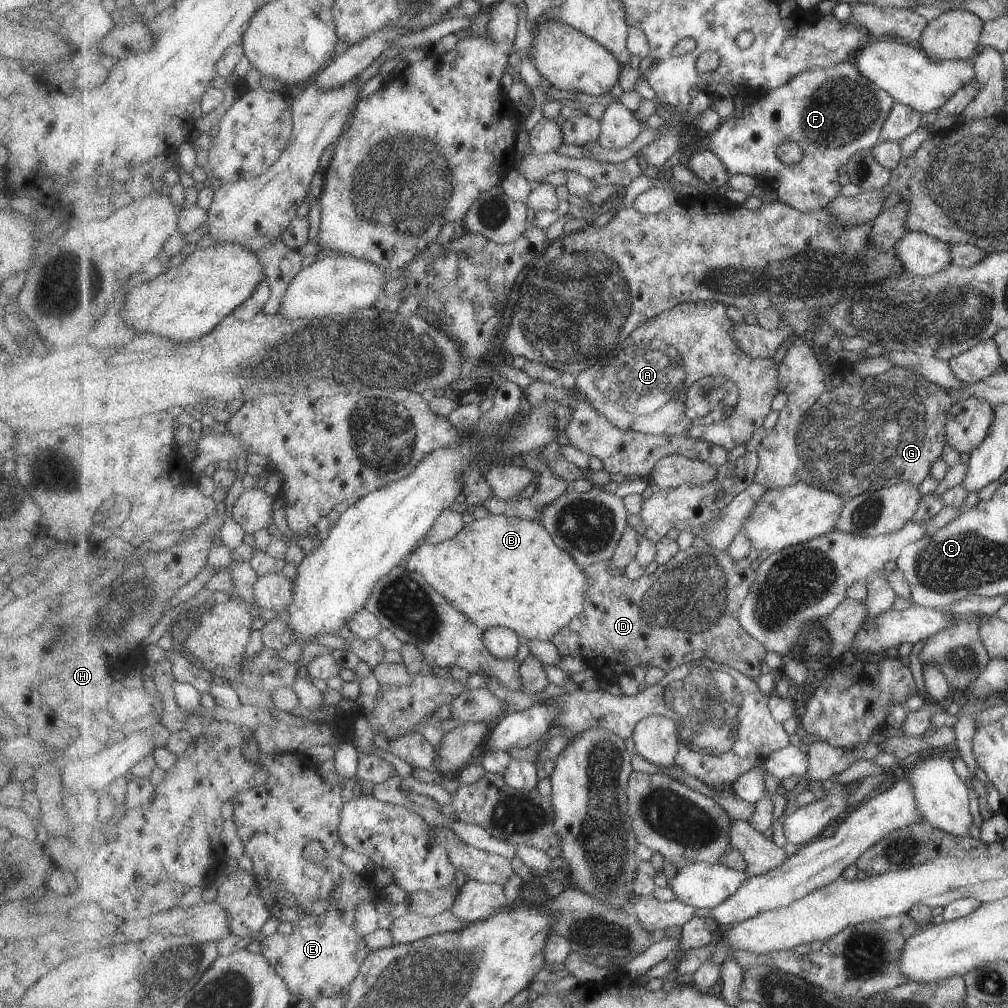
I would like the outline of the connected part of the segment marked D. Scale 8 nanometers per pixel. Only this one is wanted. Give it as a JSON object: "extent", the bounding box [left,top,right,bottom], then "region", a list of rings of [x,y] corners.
{"extent":[552,538,768,682],"region":[[[694,538],[690,547],[680,550],[667,564],[658,565],[654,573],[643,573],[636,579],[629,578],[625,569],[615,568],[611,559],[601,561],[595,565],[589,565],[585,568],[588,581],[590,582],[588,586],[587,606],[577,618],[573,619],[567,626],[564,626],[554,636],[552,643],[562,656],[581,656],[588,665],[589,674],[593,674],[597,679],[603,681],[610,680],[610,682],[617,682],[621,675],[625,673],[631,675],[633,668],[639,665],[646,667],[656,666],[668,673],[670,670],[677,669],[678,666],[691,664],[699,659],[711,659],[716,663],[729,665],[756,681],[756,678],[759,678],[763,670],[765,670],[765,656],[767,656],[768,650],[766,646],[763,646],[762,642],[759,642],[759,639],[751,636],[739,622],[739,613],[741,612],[743,603],[746,601],[747,595],[750,593],[751,585],[754,584],[756,569],[756,561],[749,560],[747,557],[736,559],[728,550],[719,550],[699,538]]]}

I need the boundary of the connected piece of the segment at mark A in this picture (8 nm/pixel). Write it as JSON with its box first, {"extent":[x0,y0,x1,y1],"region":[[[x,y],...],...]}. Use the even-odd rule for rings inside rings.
{"extent":[576,301,781,450],"region":[[[695,301],[678,304],[675,308],[658,314],[648,322],[643,322],[623,343],[618,351],[602,358],[597,364],[586,368],[576,376],[576,389],[587,396],[589,402],[615,426],[634,430],[643,434],[679,435],[701,439],[731,450],[747,444],[753,434],[763,426],[765,418],[771,414],[771,404],[781,392],[779,388],[780,363],[773,359],[753,358],[743,352],[734,341],[734,322],[727,316],[727,305],[720,301]],[[723,373],[736,382],[740,397],[734,413],[723,422],[713,425],[694,423],[686,413],[688,389],[699,379]]]}

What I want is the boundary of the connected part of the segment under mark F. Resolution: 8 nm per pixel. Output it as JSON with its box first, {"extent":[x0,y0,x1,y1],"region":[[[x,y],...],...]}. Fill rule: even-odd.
{"extent":[709,59,894,212],"region":[[[853,59],[841,61],[839,64],[827,68],[807,69],[802,73],[799,73],[797,77],[793,77],[791,81],[786,82],[785,85],[771,89],[770,91],[767,91],[767,94],[762,93],[762,95],[753,96],[752,103],[744,107],[742,117],[730,116],[725,118],[711,134],[709,150],[712,150],[719,158],[721,158],[722,163],[727,167],[731,177],[739,173],[754,176],[758,180],[764,181],[765,184],[772,187],[778,196],[778,200],[787,203],[789,206],[798,208],[803,212],[827,209],[831,204],[831,201],[840,195],[839,190],[841,190],[841,182],[839,182],[839,168],[841,168],[843,164],[847,165],[851,160],[851,157],[854,157],[860,150],[873,149],[874,146],[881,141],[882,128],[887,116],[889,116],[893,102],[894,99],[890,97],[890,94],[887,94],[878,84],[875,84],[875,82],[861,74],[861,71],[858,69],[858,66]],[[792,140],[801,146],[803,158],[798,163],[785,164],[779,160],[777,150],[779,150],[781,144],[791,142]]]}

